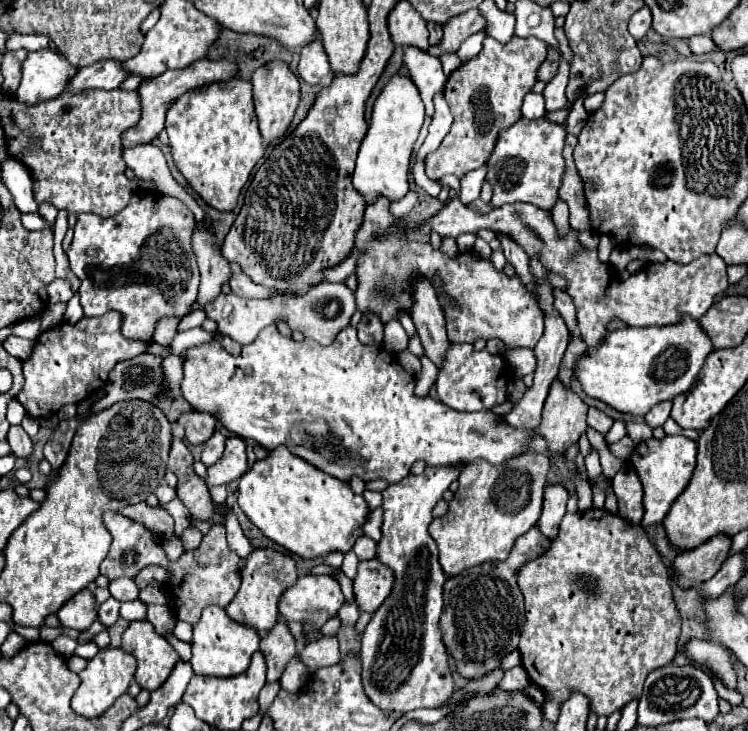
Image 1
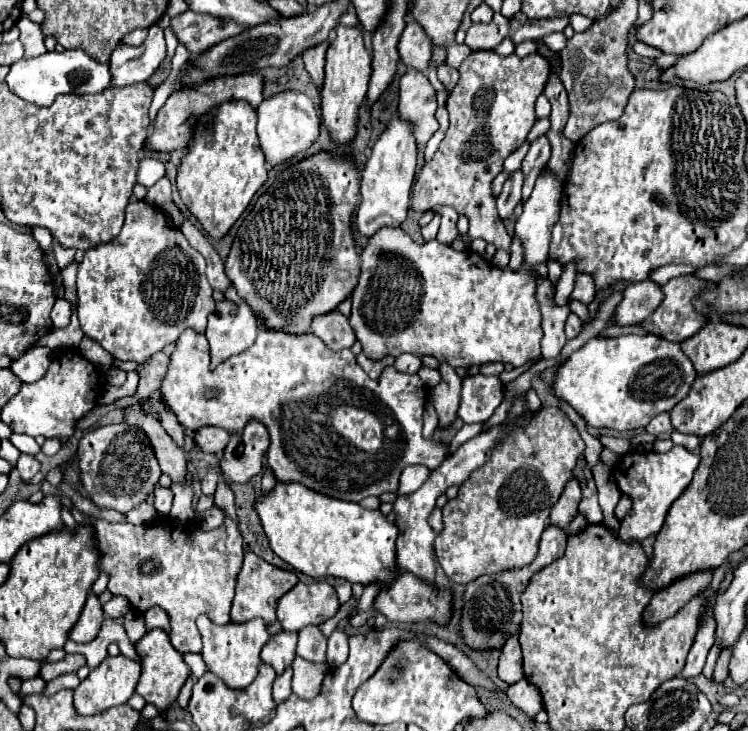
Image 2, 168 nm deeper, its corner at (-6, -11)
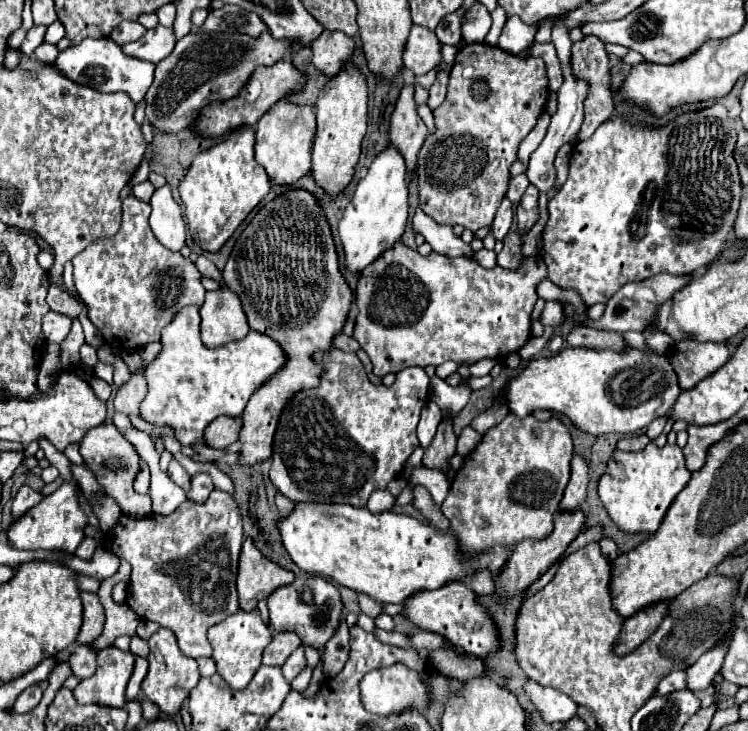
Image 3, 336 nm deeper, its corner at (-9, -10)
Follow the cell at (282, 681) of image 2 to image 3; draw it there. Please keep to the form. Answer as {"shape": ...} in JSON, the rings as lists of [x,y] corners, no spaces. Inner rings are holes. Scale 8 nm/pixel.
{"shape":[[[299,647],[295,653],[291,653],[289,655],[289,659],[285,661],[285,665],[281,667],[283,669],[283,675],[285,675],[285,679],[291,683],[303,669],[307,667],[307,659],[305,659],[305,651],[303,651],[303,647]]]}

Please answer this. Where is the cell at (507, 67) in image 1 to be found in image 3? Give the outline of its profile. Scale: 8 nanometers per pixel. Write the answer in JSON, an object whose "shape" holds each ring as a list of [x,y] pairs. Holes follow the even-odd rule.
{"shape":[[[471,43],[459,49],[457,57],[455,57],[455,65],[449,73],[449,83],[447,83],[447,97],[443,101],[441,107],[437,107],[433,111],[433,119],[435,119],[435,133],[429,133],[429,137],[425,139],[419,155],[417,155],[417,183],[419,183],[419,205],[421,209],[439,225],[461,225],[469,231],[477,231],[481,227],[489,227],[493,223],[493,217],[497,213],[499,203],[503,201],[505,193],[507,193],[507,185],[509,185],[509,167],[511,163],[517,159],[517,149],[519,143],[529,135],[529,131],[535,127],[539,115],[545,111],[549,99],[549,81],[547,81],[547,73],[545,73],[545,63],[543,59],[535,59],[535,57],[519,57],[519,55],[511,55],[499,47],[487,45],[487,43]]]}

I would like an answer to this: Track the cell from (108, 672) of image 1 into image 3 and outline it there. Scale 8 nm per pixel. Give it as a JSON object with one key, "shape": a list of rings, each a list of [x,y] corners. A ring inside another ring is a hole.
{"shape":[[[105,647],[97,653],[97,669],[91,677],[81,679],[73,689],[75,699],[81,705],[97,703],[105,707],[125,705],[125,687],[133,673],[133,653],[119,651],[117,647]]]}

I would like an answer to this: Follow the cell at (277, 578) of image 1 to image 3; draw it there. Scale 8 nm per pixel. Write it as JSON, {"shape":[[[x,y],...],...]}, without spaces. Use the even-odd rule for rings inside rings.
{"shape":[[[245,539],[237,573],[239,607],[243,611],[253,611],[259,599],[265,599],[281,585],[289,585],[293,579],[295,575],[291,571],[263,557],[261,551],[253,545],[253,539]]]}

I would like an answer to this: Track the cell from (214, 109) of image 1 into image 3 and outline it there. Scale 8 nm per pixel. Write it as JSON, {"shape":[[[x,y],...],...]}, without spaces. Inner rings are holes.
{"shape":[[[249,127],[233,131],[223,143],[199,153],[179,183],[189,233],[203,251],[219,251],[271,189],[267,173],[253,157],[253,145],[255,133]]]}

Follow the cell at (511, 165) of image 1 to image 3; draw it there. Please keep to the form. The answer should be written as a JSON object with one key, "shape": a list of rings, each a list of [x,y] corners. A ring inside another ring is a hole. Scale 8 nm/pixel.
{"shape":[[[505,197],[503,203],[501,203],[501,207],[497,209],[495,221],[493,221],[493,225],[491,225],[491,233],[495,235],[495,239],[503,239],[503,237],[509,233],[511,221],[513,221],[513,205],[511,205],[511,201]]]}

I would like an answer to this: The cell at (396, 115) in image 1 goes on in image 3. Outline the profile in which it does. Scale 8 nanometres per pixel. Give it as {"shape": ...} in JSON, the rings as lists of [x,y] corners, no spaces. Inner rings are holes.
{"shape":[[[387,147],[371,163],[367,177],[363,177],[355,189],[351,203],[339,221],[339,239],[345,255],[345,269],[351,273],[361,273],[369,263],[379,259],[379,255],[391,249],[403,235],[407,223],[407,169],[405,161],[397,149]]]}

